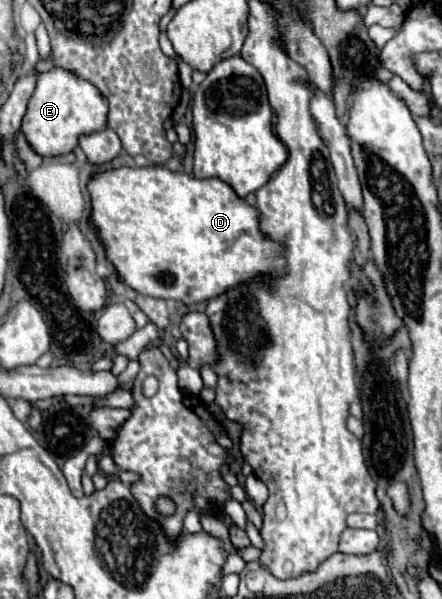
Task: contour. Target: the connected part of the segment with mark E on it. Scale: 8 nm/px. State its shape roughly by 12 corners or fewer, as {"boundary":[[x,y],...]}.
{"boundary":[[55,65],[37,77],[21,131],[39,155],[105,129],[107,99]]}

